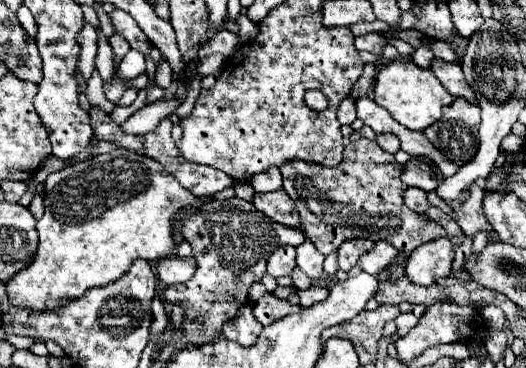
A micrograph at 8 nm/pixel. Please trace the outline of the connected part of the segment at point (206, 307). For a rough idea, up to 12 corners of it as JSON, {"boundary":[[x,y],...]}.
{"boundary":[[240,197],[182,219],[198,267],[162,297],[195,346],[219,341],[282,245],[306,241]]}

